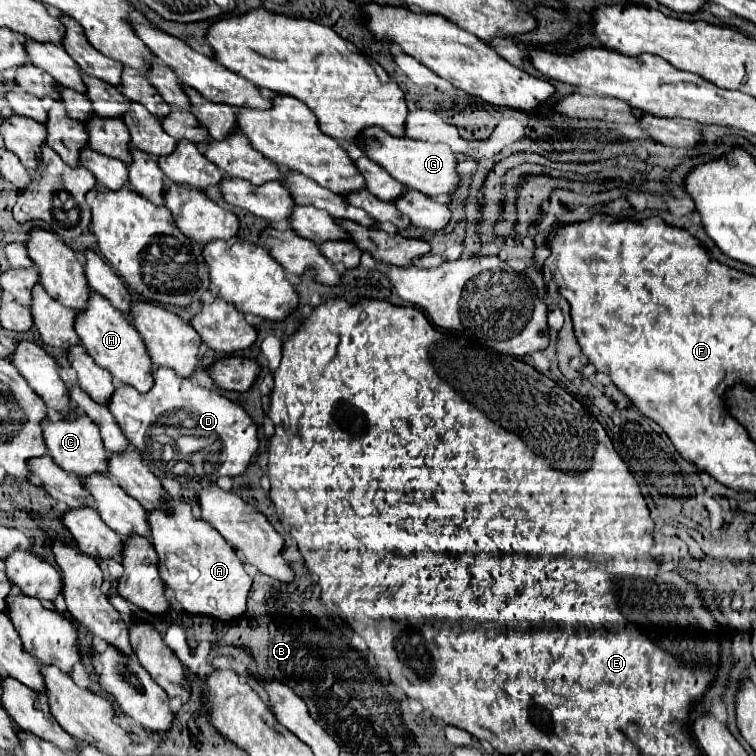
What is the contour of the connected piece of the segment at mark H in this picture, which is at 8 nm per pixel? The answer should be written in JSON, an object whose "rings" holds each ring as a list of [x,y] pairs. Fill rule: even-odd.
{"rings":[[[92,292],[86,310],[76,316],[76,334],[80,336],[80,342],[94,358],[94,362],[108,370],[116,384],[128,384],[142,394],[152,388],[154,364],[148,358],[148,348],[142,336],[134,328],[134,324],[124,318],[122,312],[116,312],[114,306],[108,304],[108,300],[104,300],[100,294]]]}

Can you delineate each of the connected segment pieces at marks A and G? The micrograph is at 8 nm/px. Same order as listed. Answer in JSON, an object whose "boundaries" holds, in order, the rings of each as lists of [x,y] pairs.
{"boundaries":[[[[166,500],[162,506],[172,506],[174,514],[166,514],[162,508],[150,512],[150,536],[154,550],[160,558],[160,576],[174,592],[174,598],[188,614],[208,616],[222,622],[232,622],[248,616],[248,592],[252,578],[244,570],[244,564],[226,540],[204,520],[196,520],[186,502]]],[[[368,130],[362,138],[362,150],[376,164],[384,166],[392,178],[404,182],[408,188],[418,190],[426,196],[452,196],[460,184],[460,174],[456,172],[458,158],[446,144],[430,144],[410,138],[394,138],[382,130]]]]}

